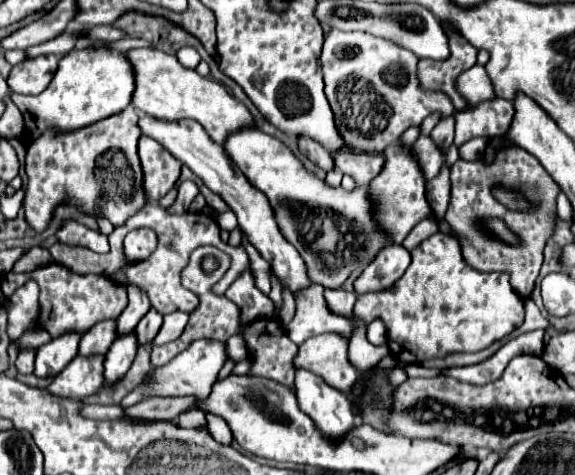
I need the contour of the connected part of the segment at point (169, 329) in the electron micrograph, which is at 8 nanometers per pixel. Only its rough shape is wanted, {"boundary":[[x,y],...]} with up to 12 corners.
{"boundary":[[184,312],[164,316],[164,324],[152,344],[176,340],[188,324]]}

